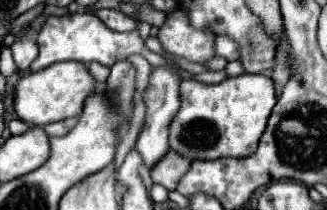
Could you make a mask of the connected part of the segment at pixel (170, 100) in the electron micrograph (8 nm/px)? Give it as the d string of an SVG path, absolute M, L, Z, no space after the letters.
M154 68L152 70L152 78L150 78L150 86L144 92L144 102L146 102L146 120L142 126L142 132L136 140L136 150L144 160L146 168L154 168L166 154L168 154L168 138L166 138L166 124L170 124L170 118L176 114L178 106L180 106L180 98L178 98L178 86L181 79L168 68Z

